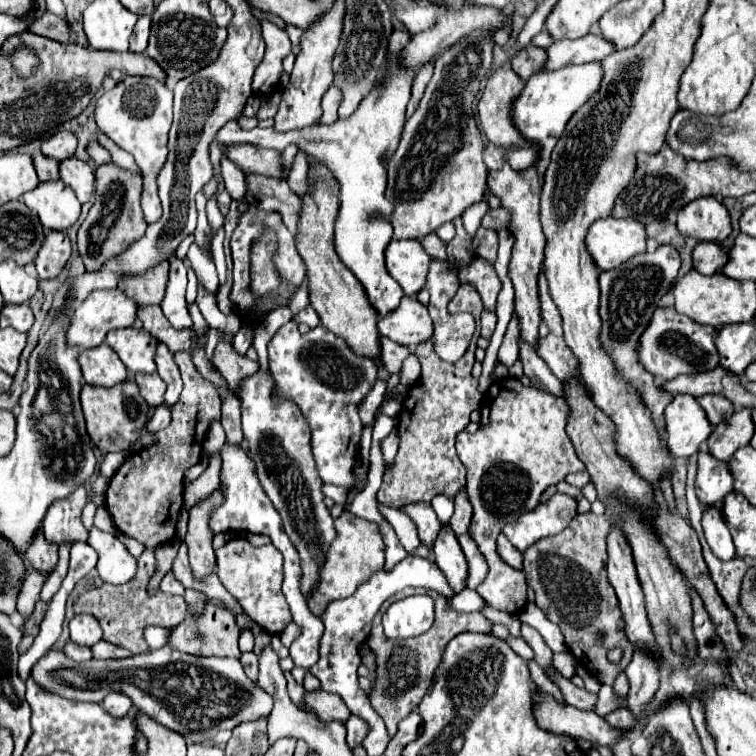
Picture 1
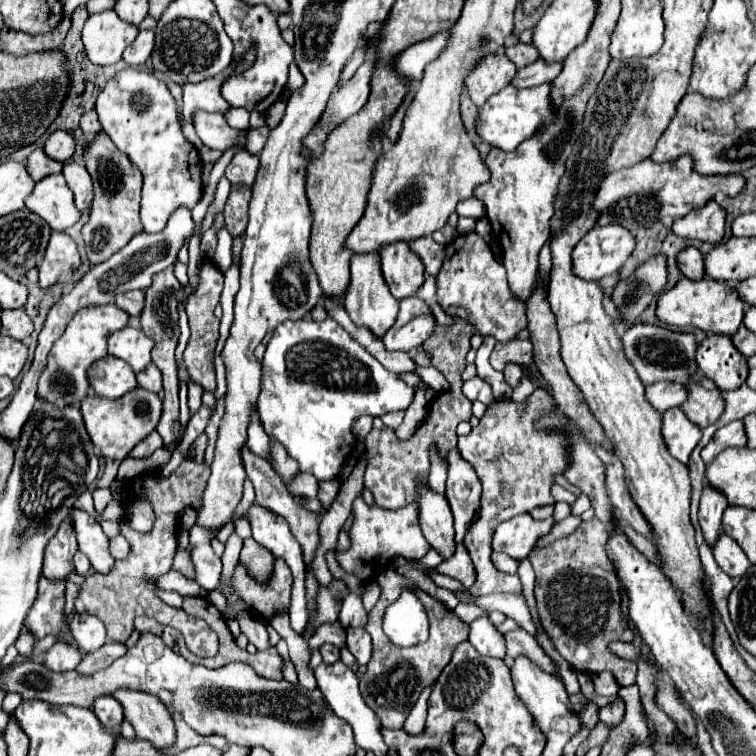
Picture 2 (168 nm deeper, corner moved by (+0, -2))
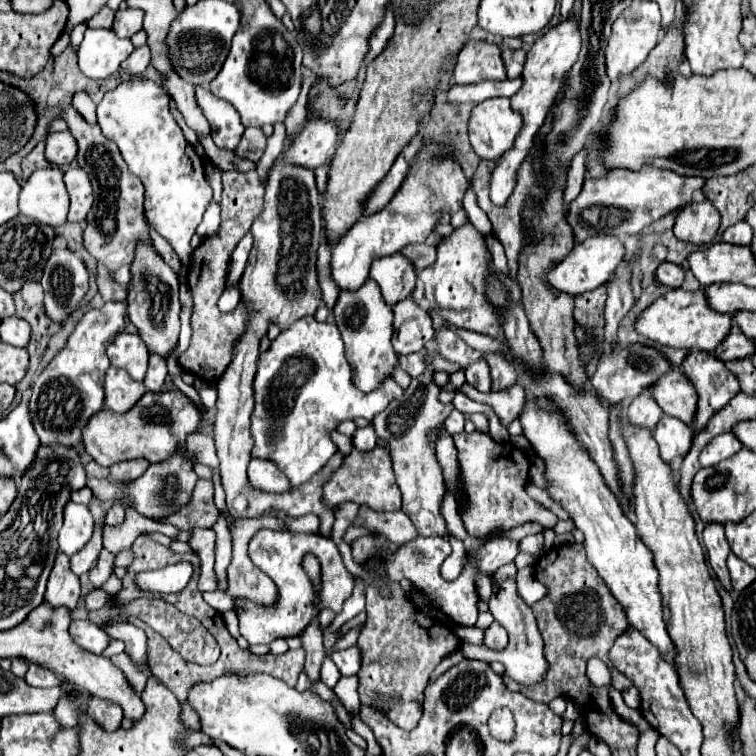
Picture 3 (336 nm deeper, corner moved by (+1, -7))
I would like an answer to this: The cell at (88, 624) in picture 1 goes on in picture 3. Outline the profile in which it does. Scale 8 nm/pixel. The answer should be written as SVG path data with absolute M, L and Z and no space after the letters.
M72 620L70 624L70 636L74 638L74 642L92 652L92 654L102 654L110 642L108 634L98 628L96 624L92 624L90 620Z

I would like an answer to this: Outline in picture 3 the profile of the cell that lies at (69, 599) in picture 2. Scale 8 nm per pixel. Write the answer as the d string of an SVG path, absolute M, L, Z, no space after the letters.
M95 589L84 598L85 606L89 611L98 610L105 606L108 594L102 589Z

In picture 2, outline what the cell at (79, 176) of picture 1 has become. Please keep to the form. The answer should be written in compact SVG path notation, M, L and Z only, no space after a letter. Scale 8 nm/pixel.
M71 161L71 163L67 163L63 167L63 175L67 179L69 189L75 195L77 209L85 211L87 207L91 207L91 201L93 201L93 183L91 183L91 177L89 177L87 169L83 165Z

